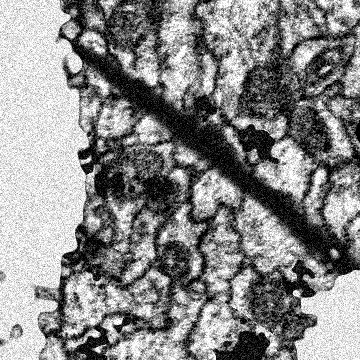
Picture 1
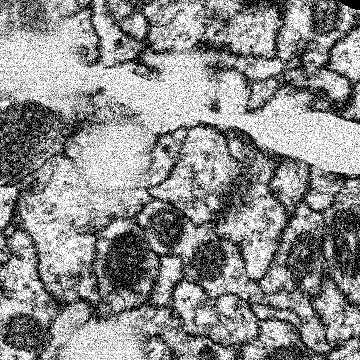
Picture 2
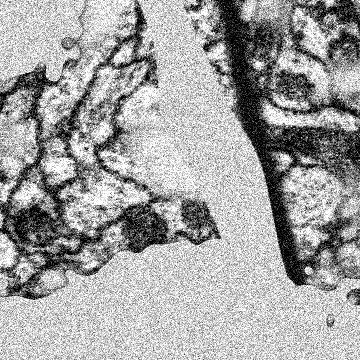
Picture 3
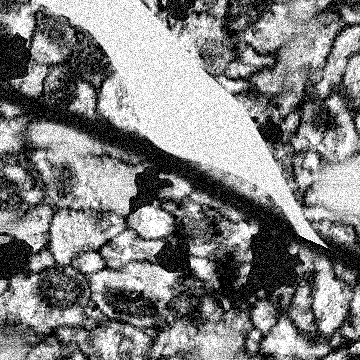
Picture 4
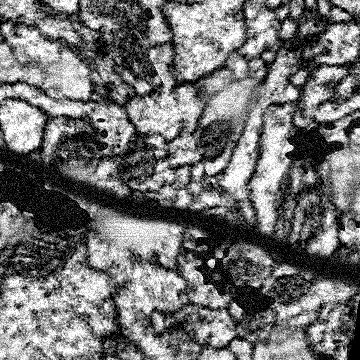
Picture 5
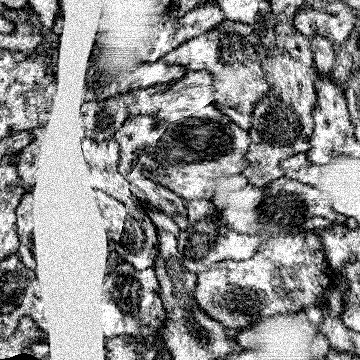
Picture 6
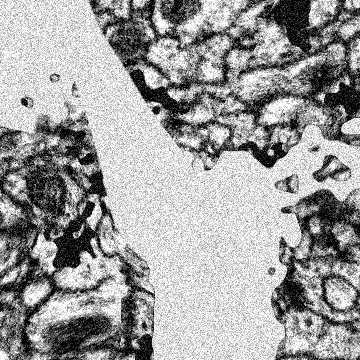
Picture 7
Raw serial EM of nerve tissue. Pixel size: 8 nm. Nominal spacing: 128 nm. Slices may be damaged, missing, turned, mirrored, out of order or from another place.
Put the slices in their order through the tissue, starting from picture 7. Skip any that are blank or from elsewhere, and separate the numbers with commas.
7, 4, 1, 5, 6, 3, 2

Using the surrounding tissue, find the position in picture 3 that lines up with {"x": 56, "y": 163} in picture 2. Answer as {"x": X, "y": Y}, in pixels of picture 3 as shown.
{"x": 311, "y": 172}

